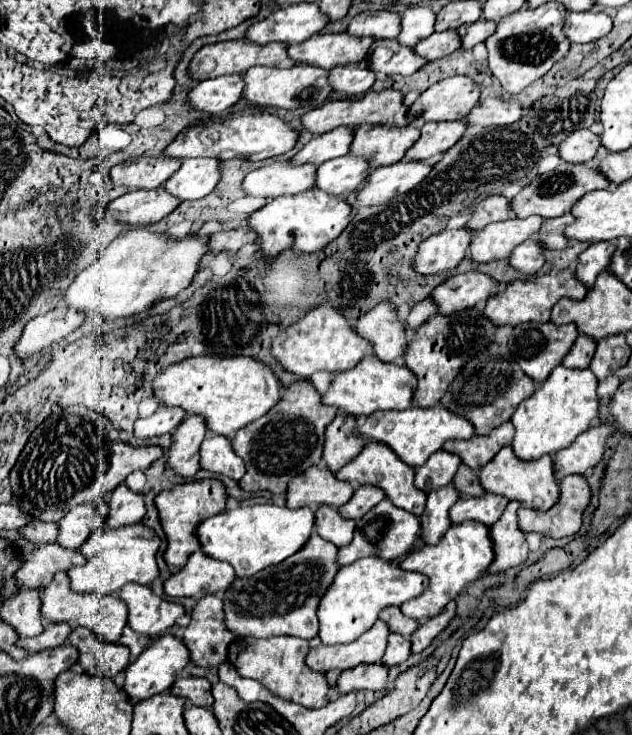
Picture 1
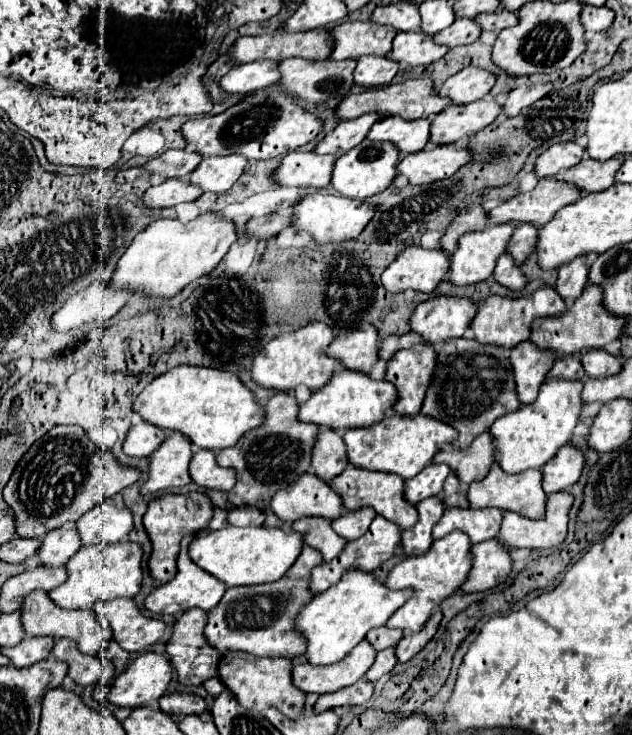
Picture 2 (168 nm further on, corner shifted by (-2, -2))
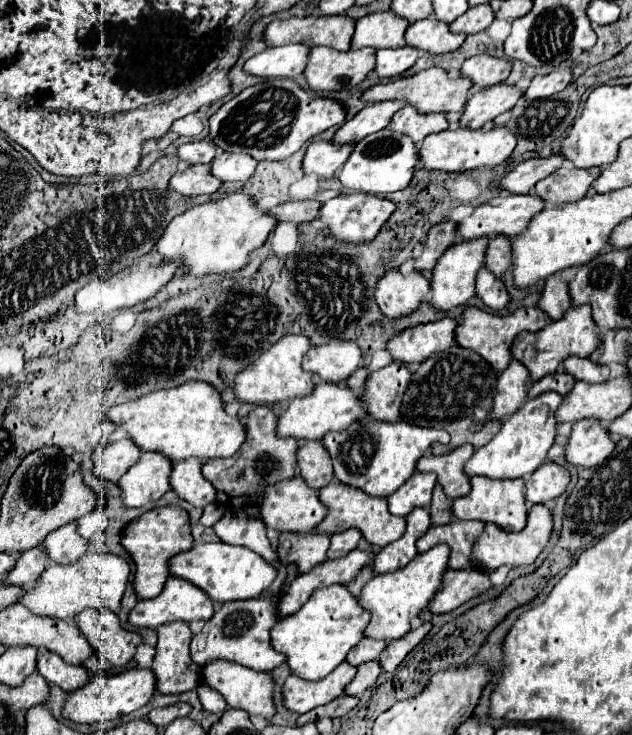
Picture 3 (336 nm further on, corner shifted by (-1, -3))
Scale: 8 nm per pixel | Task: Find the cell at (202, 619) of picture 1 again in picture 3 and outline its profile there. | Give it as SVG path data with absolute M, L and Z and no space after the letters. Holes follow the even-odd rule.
M175 622L157 628L157 654L151 664L159 694L181 694L199 686L199 668L189 656L189 624Z

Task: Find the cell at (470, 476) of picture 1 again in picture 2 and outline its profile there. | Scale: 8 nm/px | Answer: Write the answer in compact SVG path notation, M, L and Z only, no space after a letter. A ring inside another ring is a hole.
M452 473L448 475L444 483L444 503L446 507L468 507L468 497L464 495L460 481Z

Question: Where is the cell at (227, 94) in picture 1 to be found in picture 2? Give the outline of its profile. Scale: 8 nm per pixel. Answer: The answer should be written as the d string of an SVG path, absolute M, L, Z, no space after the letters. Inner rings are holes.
M254 61L244 65L234 65L222 79L220 89L226 95L250 95L258 89L270 87L278 81L278 63L274 61Z

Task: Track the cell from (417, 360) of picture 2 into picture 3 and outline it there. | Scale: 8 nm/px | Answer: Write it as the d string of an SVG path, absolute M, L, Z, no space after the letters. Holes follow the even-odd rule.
M393 362L381 370L371 372L367 376L363 394L359 396L363 404L367 404L367 414L383 422L401 420L401 398L409 382L411 370L401 362Z

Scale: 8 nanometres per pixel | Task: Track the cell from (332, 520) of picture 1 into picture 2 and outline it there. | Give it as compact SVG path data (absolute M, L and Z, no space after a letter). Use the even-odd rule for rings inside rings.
M324 517L298 519L292 523L292 529L304 535L306 545L322 551L324 561L332 561L336 555L340 555L340 551L346 545L346 539L340 539L340 535L332 531L330 519L324 519Z

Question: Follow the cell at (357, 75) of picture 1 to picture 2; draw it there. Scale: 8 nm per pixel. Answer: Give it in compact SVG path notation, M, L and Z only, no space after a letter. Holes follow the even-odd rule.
M374 55L360 57L354 71L354 85L366 87L366 89L390 85L398 69L400 65L388 57L374 57Z

